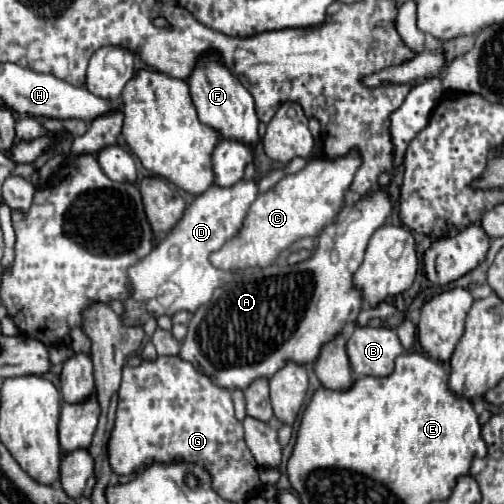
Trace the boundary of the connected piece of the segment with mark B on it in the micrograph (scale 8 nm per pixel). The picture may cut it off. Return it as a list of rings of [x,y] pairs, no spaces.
[[[356,326],[346,344],[352,372],[356,376],[390,376],[394,360],[404,352],[390,328]]]

